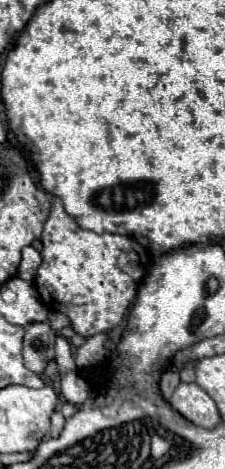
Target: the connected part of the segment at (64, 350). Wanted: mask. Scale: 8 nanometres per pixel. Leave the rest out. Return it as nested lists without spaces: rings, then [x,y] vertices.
[[[62,335],[56,337],[56,361],[58,361],[60,373],[66,373],[66,371],[74,371],[76,369],[74,359],[72,359],[70,341],[66,337],[62,337]]]

